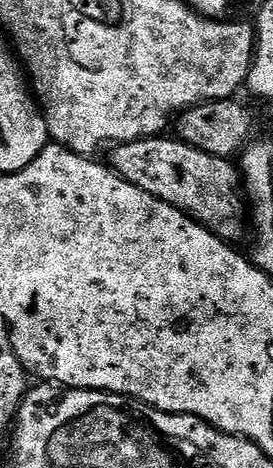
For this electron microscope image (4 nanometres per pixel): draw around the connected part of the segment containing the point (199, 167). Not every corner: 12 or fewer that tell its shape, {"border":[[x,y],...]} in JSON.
{"border":[[167,137],[111,169],[218,238],[241,237],[236,163]]}

